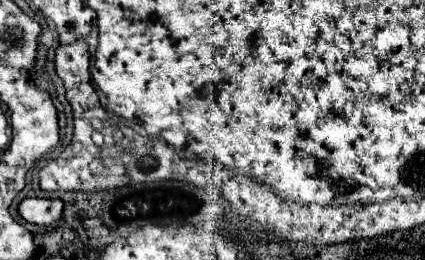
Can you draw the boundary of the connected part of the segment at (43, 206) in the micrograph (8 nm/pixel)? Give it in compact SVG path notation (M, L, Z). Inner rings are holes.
M26 197L22 199L18 211L28 223L36 225L50 225L62 217L64 203L60 199L40 199L40 197Z

